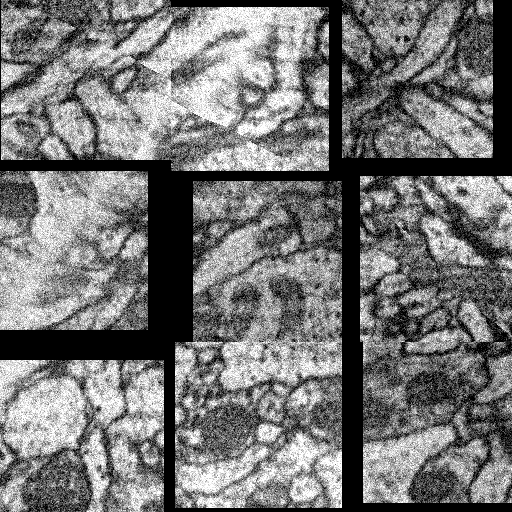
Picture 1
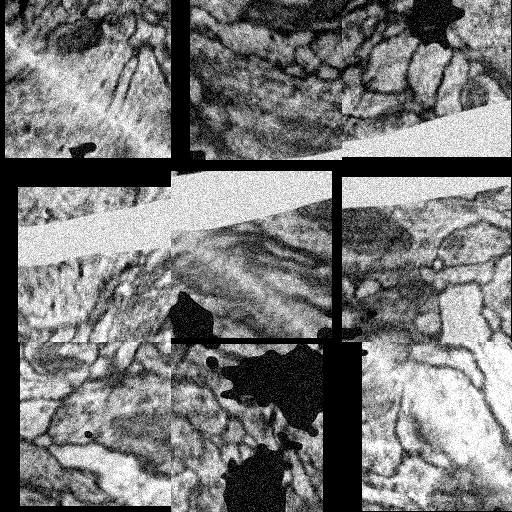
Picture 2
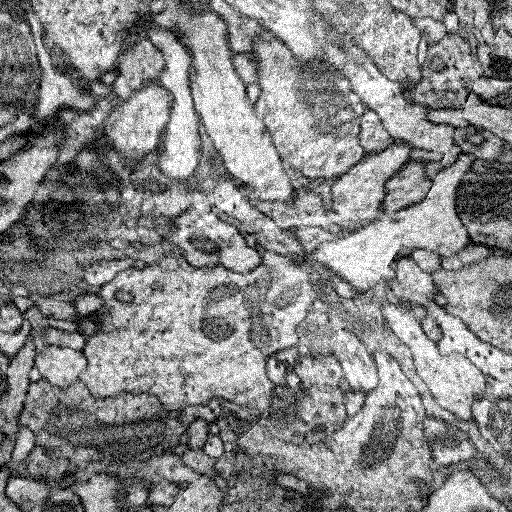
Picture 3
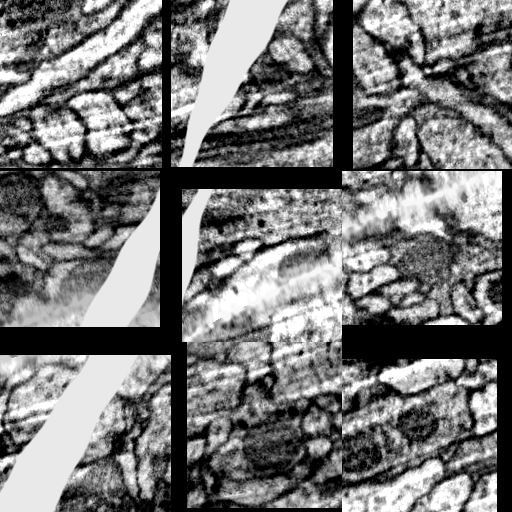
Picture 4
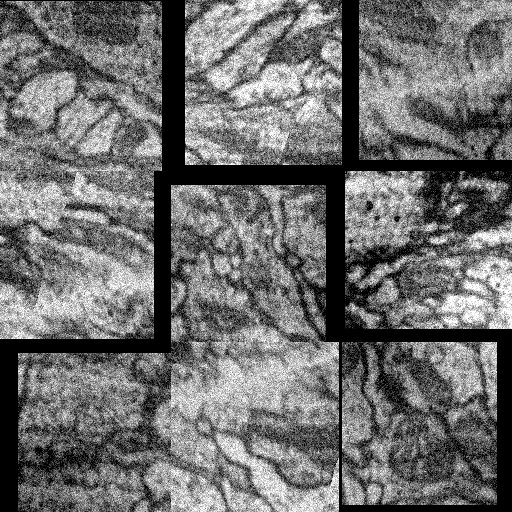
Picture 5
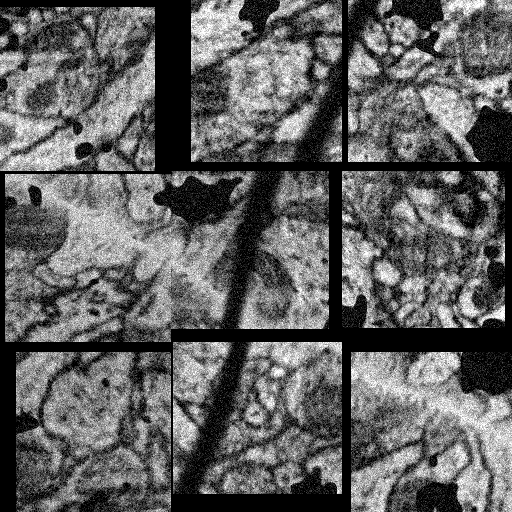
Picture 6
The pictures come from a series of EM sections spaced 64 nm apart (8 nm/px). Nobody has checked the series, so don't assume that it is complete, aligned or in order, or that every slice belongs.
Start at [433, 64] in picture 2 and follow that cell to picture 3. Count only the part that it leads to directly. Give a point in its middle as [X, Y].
[408, 188]

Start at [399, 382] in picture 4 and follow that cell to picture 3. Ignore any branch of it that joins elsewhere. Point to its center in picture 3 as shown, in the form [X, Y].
[63, 367]

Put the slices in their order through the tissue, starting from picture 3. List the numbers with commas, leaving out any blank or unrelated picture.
3, 6, 1, 4, 5, 2

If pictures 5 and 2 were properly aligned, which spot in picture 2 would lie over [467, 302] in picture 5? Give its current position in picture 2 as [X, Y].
[164, 338]

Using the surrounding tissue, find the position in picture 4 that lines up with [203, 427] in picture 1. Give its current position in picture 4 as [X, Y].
[245, 441]

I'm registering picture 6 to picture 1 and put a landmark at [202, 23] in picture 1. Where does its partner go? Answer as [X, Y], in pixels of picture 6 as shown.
[235, 6]

